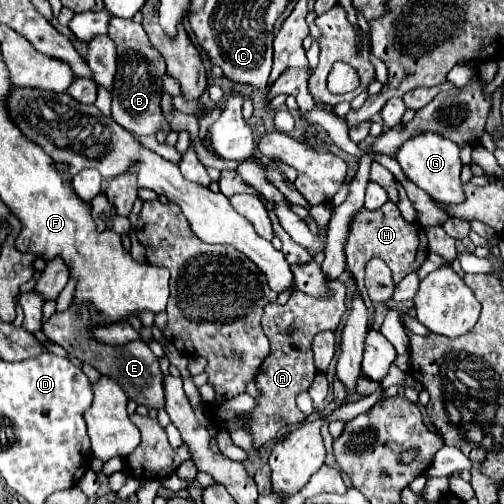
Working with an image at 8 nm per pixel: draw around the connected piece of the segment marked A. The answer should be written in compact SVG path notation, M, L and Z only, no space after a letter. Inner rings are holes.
M339 280L330 282L330 292L326 296L306 296L304 292L296 290L284 306L272 302L264 308L262 328L270 340L270 356L266 356L256 376L256 386L262 392L258 398L258 408L248 412L248 432L254 438L254 448L260 448L268 440L276 438L280 428L290 424L302 424L302 412L296 406L296 396L308 390L316 376L314 358L310 350L312 338L320 330L334 330L346 310L346 287ZM290 328L292 334L288 334Z

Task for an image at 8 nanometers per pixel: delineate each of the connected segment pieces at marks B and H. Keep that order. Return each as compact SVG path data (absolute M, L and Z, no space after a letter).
M112 18L108 36L116 42L118 48L118 68L114 76L114 88L112 88L112 118L122 128L136 136L154 136L158 130L164 130L170 134L170 124L166 122L160 98L162 98L162 78L166 74L166 64L162 56L152 48L142 24L136 24L132 20Z
M390 200L378 210L362 208L362 212L358 212L358 216L354 216L354 224L350 226L350 232L346 236L346 266L354 274L363 301L368 306L368 328L372 328L372 324L374 324L374 306L368 298L364 283L366 262L372 258L384 260L392 270L394 282L400 282L408 274L416 272L428 256L428 242L426 242L424 230L421 230L420 226L404 222L397 205Z

